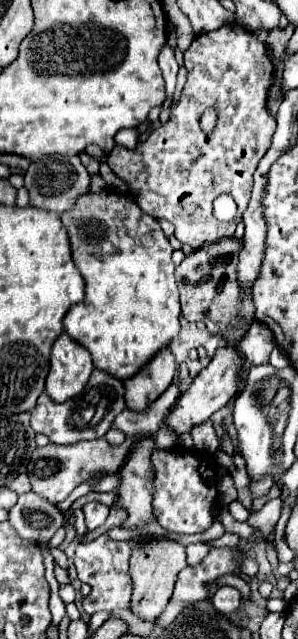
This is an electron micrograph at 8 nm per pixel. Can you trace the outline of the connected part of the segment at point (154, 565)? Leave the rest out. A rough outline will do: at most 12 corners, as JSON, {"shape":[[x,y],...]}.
{"shape":[[185,546],[133,548],[129,610],[155,620],[167,606]]}

